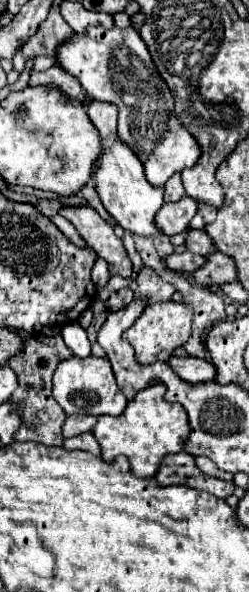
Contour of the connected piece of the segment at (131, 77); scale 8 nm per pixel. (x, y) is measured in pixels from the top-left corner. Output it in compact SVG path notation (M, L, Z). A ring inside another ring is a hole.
M90 27L86 33L74 33L70 39L72 41L58 47L58 65L74 75L88 95L118 107L118 137L138 151L150 185L162 187L176 171L198 161L200 147L174 117L174 99L170 89L156 71L146 43L134 27Z

